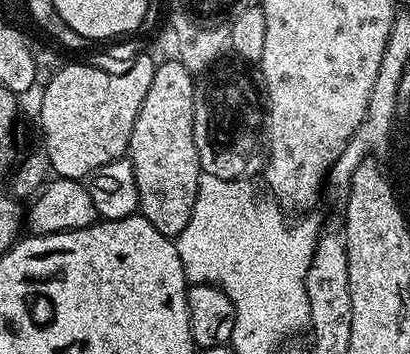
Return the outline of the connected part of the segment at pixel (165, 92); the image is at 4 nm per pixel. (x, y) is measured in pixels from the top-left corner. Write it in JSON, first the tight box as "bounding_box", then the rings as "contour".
{"bounding_box":[129,60,203,238],"contour":[[[179,60],[165,62],[157,66],[155,75],[151,79],[151,87],[147,87],[147,95],[143,99],[143,107],[139,107],[139,115],[135,119],[135,127],[131,131],[129,140],[129,162],[135,167],[135,184],[139,186],[139,213],[146,217],[155,227],[155,231],[164,237],[176,238],[187,227],[191,219],[191,211],[195,207],[197,188],[203,176],[199,155],[195,147],[193,125],[193,89],[194,74]]]}

